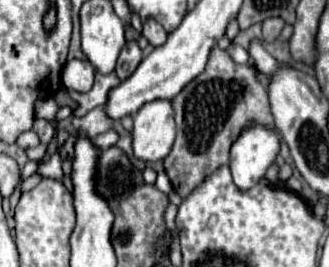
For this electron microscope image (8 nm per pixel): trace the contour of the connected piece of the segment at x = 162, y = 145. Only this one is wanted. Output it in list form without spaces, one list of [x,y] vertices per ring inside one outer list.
[[[167,99],[145,103],[133,115],[133,151],[143,161],[165,159],[175,141],[173,107]]]

